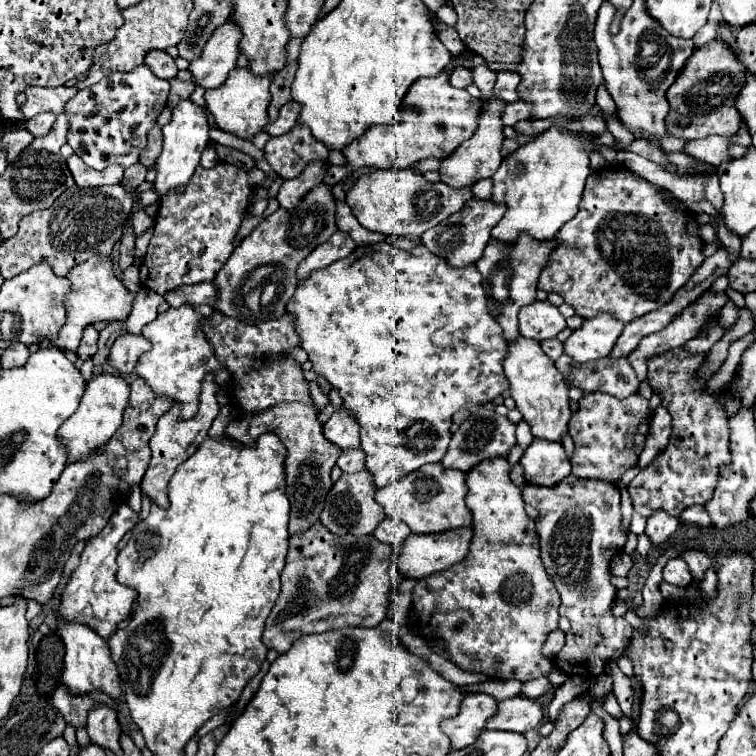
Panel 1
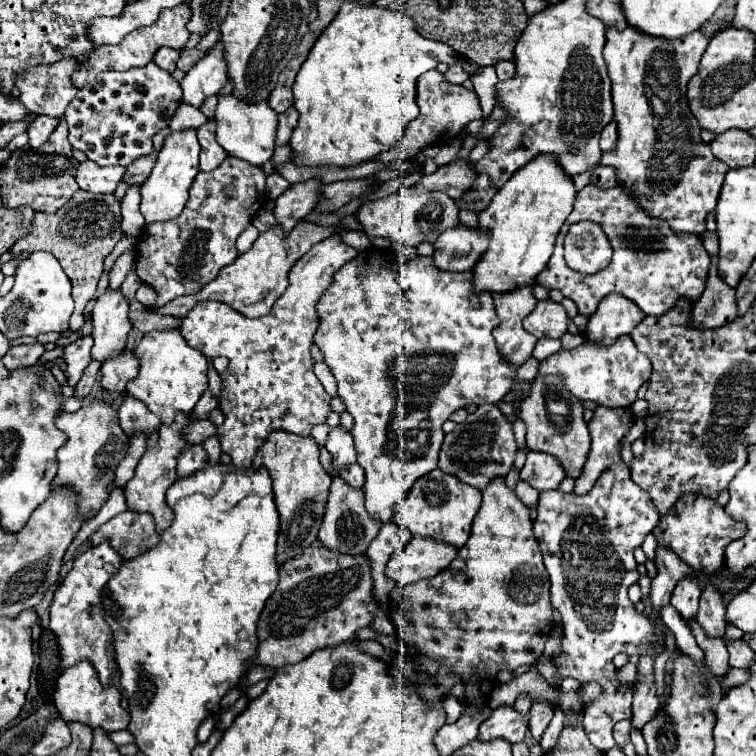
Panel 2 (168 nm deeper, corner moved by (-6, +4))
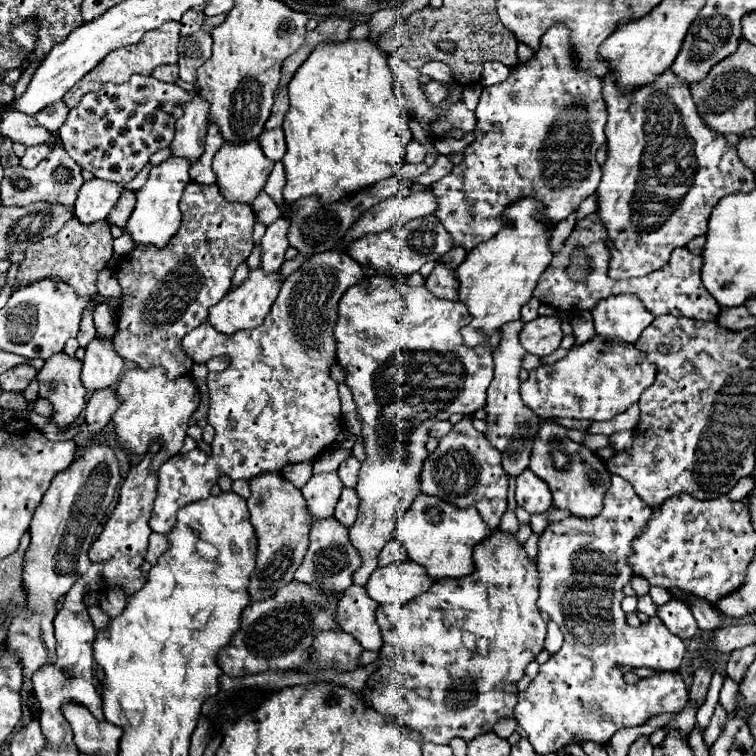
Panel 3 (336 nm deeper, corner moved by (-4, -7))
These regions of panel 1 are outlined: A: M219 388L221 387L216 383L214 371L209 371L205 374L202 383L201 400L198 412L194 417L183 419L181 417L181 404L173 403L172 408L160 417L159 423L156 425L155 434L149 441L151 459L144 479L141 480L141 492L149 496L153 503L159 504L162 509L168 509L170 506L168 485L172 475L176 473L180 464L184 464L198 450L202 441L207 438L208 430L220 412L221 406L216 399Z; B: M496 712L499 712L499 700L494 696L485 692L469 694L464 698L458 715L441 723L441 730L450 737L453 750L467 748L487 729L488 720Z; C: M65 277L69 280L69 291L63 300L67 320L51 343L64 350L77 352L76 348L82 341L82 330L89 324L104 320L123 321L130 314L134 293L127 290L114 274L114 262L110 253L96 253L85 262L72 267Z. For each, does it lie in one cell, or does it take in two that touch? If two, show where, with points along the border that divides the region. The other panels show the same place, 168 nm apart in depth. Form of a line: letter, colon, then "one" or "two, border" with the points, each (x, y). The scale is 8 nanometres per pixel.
A: one
B: one
C: one

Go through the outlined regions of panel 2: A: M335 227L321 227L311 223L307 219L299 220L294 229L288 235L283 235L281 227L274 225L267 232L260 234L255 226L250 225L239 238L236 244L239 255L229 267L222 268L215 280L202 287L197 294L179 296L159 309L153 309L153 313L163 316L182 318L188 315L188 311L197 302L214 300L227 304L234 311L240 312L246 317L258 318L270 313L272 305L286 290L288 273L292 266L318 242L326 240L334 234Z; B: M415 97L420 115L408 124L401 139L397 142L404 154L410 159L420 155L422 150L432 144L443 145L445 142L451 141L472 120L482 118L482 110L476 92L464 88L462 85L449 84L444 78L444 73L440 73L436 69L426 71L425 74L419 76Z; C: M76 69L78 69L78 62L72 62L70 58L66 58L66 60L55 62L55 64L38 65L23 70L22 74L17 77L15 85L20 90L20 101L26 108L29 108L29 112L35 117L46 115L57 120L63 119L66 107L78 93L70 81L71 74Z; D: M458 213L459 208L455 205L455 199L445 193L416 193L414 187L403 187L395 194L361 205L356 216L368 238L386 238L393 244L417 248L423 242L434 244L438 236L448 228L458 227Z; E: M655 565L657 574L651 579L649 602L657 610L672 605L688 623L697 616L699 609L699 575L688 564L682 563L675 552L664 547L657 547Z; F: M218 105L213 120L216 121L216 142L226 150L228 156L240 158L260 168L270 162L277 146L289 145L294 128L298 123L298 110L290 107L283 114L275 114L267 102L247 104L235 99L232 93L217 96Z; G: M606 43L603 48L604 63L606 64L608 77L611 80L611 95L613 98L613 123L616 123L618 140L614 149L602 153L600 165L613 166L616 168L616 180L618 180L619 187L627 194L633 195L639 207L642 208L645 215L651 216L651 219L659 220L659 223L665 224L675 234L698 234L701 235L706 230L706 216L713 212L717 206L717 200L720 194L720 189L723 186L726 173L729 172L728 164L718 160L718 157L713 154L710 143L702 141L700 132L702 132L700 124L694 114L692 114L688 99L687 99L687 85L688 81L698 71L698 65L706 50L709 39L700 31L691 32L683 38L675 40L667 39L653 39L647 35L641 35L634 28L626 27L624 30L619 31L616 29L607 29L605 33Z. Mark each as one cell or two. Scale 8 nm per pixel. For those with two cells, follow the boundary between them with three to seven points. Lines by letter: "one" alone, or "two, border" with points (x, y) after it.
A: two, border (259, 233), (253, 241), (251, 248), (239, 254)
B: one
C: one
D: one
E: two, border (697, 579), (682, 579), (672, 589), (669, 598), (670, 603)
F: two, border (279, 115), (277, 117), (275, 136), (275, 143), (277, 145)
G: one

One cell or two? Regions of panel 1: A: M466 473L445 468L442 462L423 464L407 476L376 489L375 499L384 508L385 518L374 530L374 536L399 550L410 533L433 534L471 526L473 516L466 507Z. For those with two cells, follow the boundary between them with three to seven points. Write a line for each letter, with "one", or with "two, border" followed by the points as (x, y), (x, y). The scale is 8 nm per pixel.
A: two, border (385, 515), (390, 515), (405, 523), (411, 532)

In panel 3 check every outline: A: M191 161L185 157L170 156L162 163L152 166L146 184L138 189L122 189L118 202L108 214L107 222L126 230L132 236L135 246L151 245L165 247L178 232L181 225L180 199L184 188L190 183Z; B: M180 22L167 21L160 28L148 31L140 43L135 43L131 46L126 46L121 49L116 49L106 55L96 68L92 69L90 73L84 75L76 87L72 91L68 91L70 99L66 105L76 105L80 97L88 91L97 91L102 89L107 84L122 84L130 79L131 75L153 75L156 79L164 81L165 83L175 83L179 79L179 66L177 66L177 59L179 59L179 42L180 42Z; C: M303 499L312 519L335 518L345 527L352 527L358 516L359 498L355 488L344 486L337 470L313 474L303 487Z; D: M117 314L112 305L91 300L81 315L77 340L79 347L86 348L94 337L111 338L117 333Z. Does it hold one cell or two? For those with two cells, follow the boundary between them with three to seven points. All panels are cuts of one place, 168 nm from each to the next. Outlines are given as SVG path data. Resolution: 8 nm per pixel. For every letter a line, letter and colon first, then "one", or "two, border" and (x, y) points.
A: two, border (136, 191), (135, 205), (123, 228)
B: two, border (176, 64), (159, 64), (151, 73)
C: two, border (344, 486), (334, 506), (333, 517)
D: two, border (99, 304), (92, 310), (92, 320), (96, 335)

